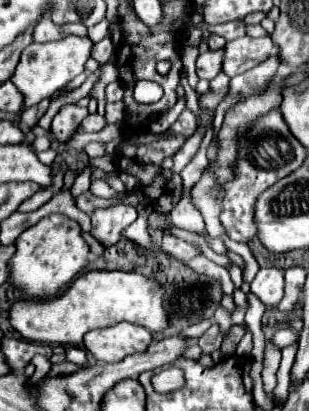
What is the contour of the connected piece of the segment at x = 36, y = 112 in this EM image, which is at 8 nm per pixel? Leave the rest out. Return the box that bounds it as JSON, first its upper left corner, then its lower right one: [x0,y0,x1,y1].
[19,97,51,143]

